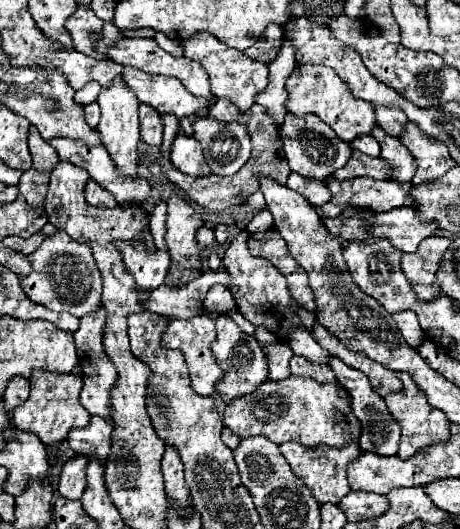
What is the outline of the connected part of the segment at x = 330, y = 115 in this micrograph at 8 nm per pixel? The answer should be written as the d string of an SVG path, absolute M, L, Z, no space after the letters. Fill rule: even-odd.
M299 64L293 74L287 78L287 112L293 116L307 116L307 114L317 114L331 130L339 136L343 142L351 142L355 136L369 134L371 128L375 126L375 112L373 104L355 100L351 92L347 92L347 84L339 80L333 68L327 66L317 66L317 64Z

